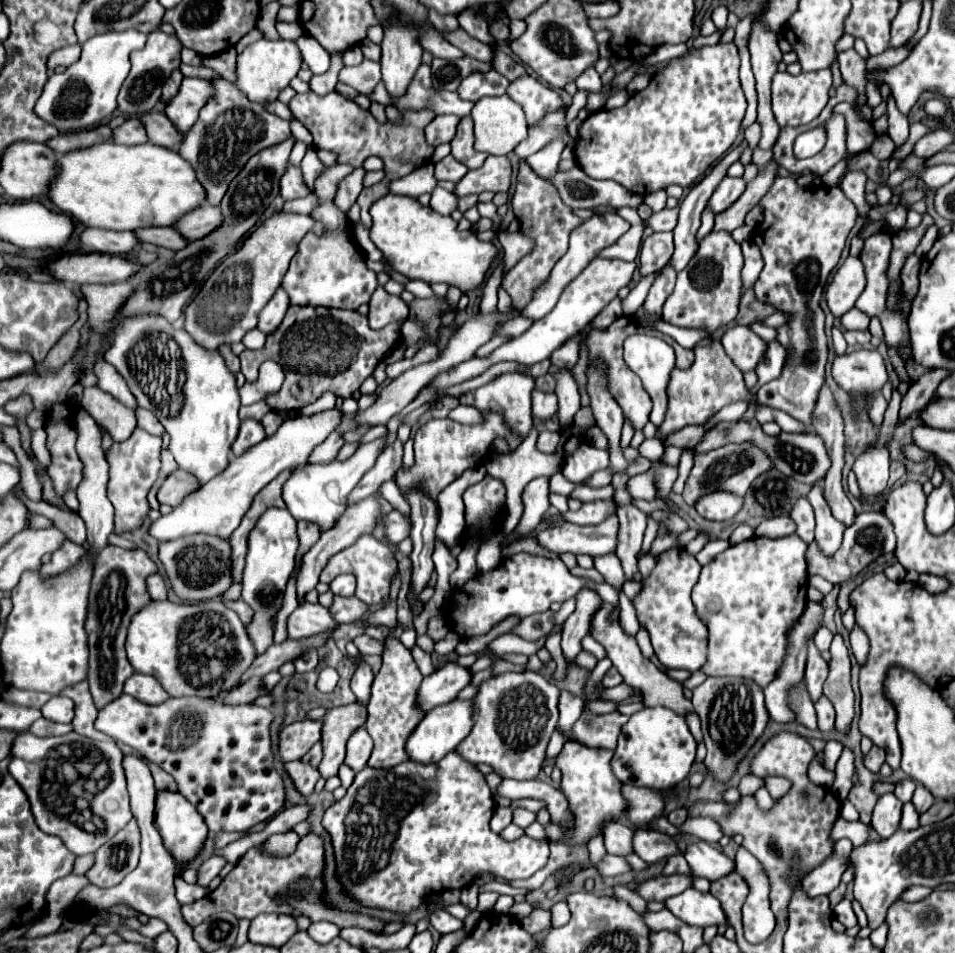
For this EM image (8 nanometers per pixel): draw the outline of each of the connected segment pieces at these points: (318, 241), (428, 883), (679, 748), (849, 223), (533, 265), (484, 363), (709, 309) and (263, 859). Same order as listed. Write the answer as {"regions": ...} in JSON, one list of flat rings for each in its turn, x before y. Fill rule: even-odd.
{"regions":[[[334,164,316,180,316,196,320,198,320,206,312,212,312,218,322,222,328,228,328,234,322,238,308,234,306,240,300,242,294,258,290,260,288,272,284,274,284,280,282,280,282,286,290,296,290,304,356,310,360,304,366,304,370,300,372,292,378,286,376,274,366,268,366,258,360,246,346,232,348,230,346,214,334,206,338,182,352,170,354,168,348,164]],[[456,750,446,754,438,764,414,764,410,760,390,770,376,770,366,766,362,772,356,774,346,796,330,806,324,814,324,828,332,836,338,876,342,884,364,906,388,908,408,914,410,910,420,906,424,896,450,888,464,888,484,872,490,872,496,878,504,878,508,882,530,878,548,862,548,840,534,840,528,836,518,838,516,842,502,840,490,830,492,802,494,798,484,774,476,768,476,764,464,760],[354,804,360,806,362,818,362,832,356,838,346,826,346,818,352,812]],[[662,706,642,708,640,712,632,714,630,720,622,726,618,746,612,758,612,772,622,784,652,790,668,790,690,774,694,758,696,758,696,742,682,716]],[[778,176,774,186,770,188,770,192,760,200,760,206,764,210,764,220,756,226,756,230,752,234,752,242,760,248,764,268,754,284,754,292,760,302,774,306,776,310,780,310,788,316,788,322,782,324,780,328,776,328,776,332,778,332,776,340,788,350,788,356,786,356,786,368,782,368,782,376,778,376,778,380,764,384,758,390,758,396,756,396,758,408,760,406,778,408,778,410,788,412,792,418,796,418,804,424,812,424,812,410,814,410,818,392,824,386,824,366,828,360,828,340,824,334,826,316,824,316,824,310,820,308,820,300,822,300,822,292,828,282,828,276,840,260,846,238,858,220,858,210,844,196,844,192,840,188,832,188,832,186,828,186,828,188,812,186,812,190,800,188,792,176,788,176,788,178]],[[520,162,518,184,516,184,516,192,512,196,512,212,516,216,516,220,520,222,522,234,534,238,534,242,536,242,536,248,528,256,524,256,504,276,504,282,502,282,502,286,506,288,506,292,512,296,512,302,518,308,524,308,532,300,530,296,532,296,534,288,538,288,544,280,548,280,554,264,566,254,570,232,578,224,582,224,582,218,574,216,572,210,562,202,558,190,548,180,536,176,526,162]],[[594,258,594,260,564,288,564,292,562,292,558,304,554,306,554,310,552,310,548,316,544,316,542,320,536,320,530,330,526,330,522,336,514,338,512,342,500,346,500,348,494,350,490,356,486,356,486,358,472,358,472,360,460,364,458,368,444,372,444,374,438,376,432,384,438,386,438,388,448,388,448,386,452,386,452,384,460,384,460,382,464,382,464,380,470,380,470,378,482,374,484,370,488,370,492,364,504,362,504,360,514,360,514,362,526,364,526,366,532,366,532,364,542,362,542,360,548,360,550,354,552,354,558,346,562,346,568,338,580,334,580,330,582,330,588,322,592,322,592,320,596,318,596,314,598,314,612,298,616,298,618,290,630,282,634,270,636,270,636,262]],[[712,230,700,240,700,250,690,260,690,264,678,272,676,288,670,298,666,298,662,320,684,326,684,328,708,328,714,332,734,320,740,302,740,270,742,270,742,250,740,244,728,232]],[[308,834,300,838,296,850,288,856,268,854,262,850,262,846,254,846,238,860,238,864,230,870,230,874,220,882,220,886,214,892,206,894,202,900,182,906,182,916,186,924,194,928,214,912,230,912,238,920,242,918,252,920,264,912,278,912,278,914,306,916,310,918,310,922,328,920,338,928,356,926,374,934,384,932,386,924,378,918,360,912,342,912,326,906,322,874,324,874,324,840,316,834]]]}

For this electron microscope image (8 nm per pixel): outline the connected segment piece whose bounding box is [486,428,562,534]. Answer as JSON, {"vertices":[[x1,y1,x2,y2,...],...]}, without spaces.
{"vertices":[[532,428,530,436,524,440,524,444,520,444,512,454,498,454,498,452,492,452,486,460,486,470,490,476,494,478,500,478,508,490,508,498,506,498,506,506,508,506,508,518,502,526,504,534,512,534,514,528,518,526,520,518,522,518,522,490,526,488,526,484,538,476,552,476,552,474,558,474,560,468,562,468,562,456,558,454,542,454,536,450,536,436,538,432]]}

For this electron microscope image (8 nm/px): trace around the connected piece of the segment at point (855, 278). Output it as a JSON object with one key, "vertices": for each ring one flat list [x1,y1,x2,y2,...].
{"vertices":[[848,256,838,272,834,274,828,290,826,290,826,302,828,308,832,310,834,316,842,316,846,314,856,298,862,294,866,286,866,276,864,276,864,266,860,262,858,256]]}

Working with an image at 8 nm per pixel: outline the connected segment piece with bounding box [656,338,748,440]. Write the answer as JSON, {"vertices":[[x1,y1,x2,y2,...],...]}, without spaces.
{"vertices":[[710,340,706,346,694,348,694,364,686,370,674,368,668,382,668,410,664,422,656,428,656,438,664,440,672,432,682,430,690,424,704,424,720,408,746,398,748,390,744,386,742,372,734,366,730,356,726,356,720,340]]}

